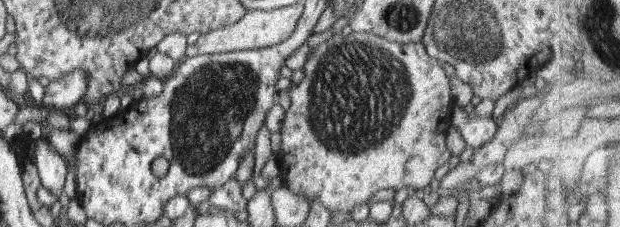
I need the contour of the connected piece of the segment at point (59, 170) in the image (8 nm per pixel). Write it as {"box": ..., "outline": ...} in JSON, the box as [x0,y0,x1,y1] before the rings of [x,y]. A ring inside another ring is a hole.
{"box":[34,140,67,198],"outline":[[[43,140],[36,143],[34,157],[42,186],[59,198],[67,174],[67,164],[63,157],[55,150],[49,150]]]}

